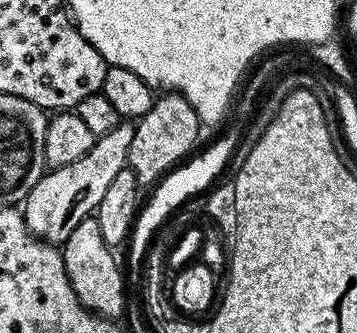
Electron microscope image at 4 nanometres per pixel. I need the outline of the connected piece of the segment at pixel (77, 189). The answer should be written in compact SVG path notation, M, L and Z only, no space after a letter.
M119 123L111 131L94 140L91 151L83 155L83 159L75 159L75 163L67 163L67 167L49 169L35 187L31 187L23 202L25 222L29 232L41 241L50 245L64 246L65 241L87 219L96 214L99 199L107 192L107 186L115 180L115 175L127 167L131 139L134 126L129 123Z

